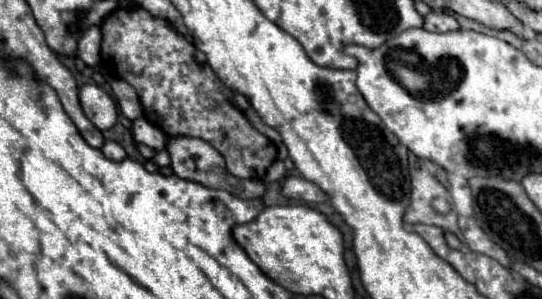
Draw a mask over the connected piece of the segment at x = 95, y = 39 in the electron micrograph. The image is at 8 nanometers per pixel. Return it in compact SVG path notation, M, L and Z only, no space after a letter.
M97 25L89 27L79 43L77 43L77 57L83 59L87 65L97 65L99 63L99 45L101 45L101 31Z

